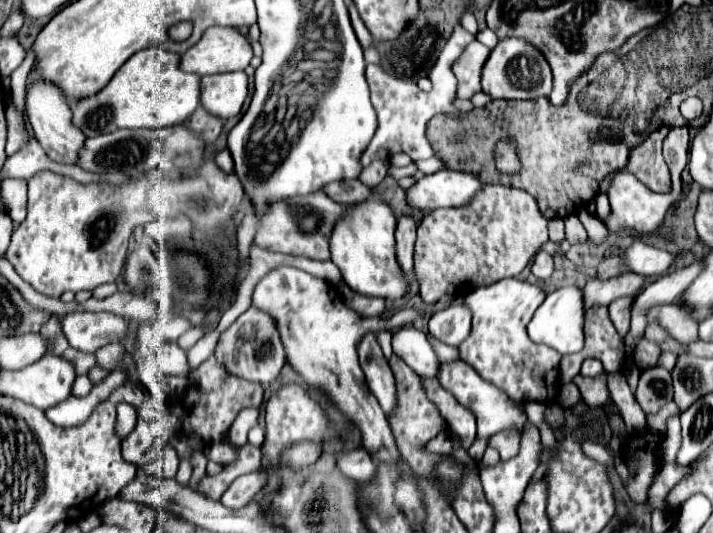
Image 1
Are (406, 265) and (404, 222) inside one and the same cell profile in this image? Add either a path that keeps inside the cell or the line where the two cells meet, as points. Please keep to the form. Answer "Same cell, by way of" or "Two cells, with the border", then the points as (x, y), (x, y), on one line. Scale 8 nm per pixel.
Same cell, by way of (408, 244)

